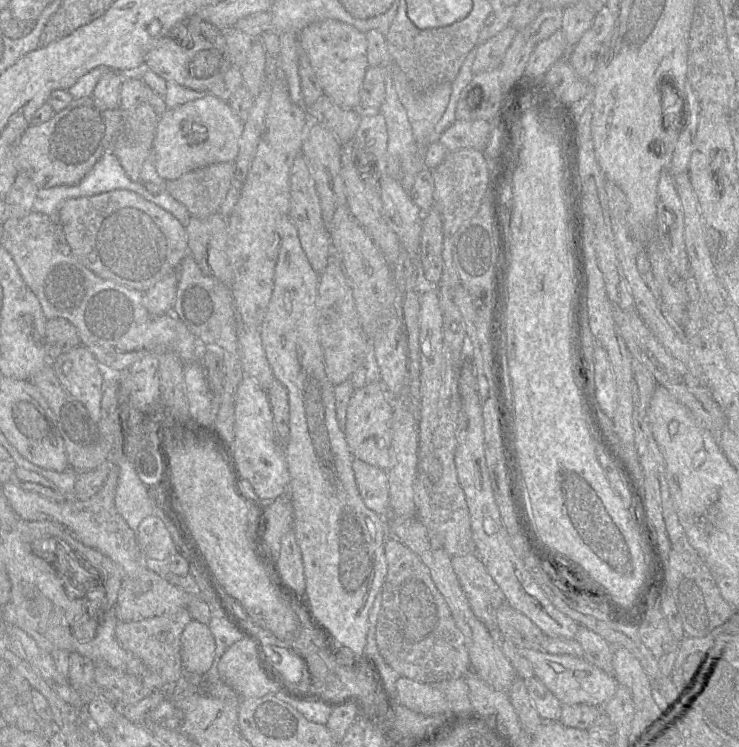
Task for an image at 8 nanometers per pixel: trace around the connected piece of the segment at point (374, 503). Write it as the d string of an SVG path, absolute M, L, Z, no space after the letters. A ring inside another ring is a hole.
M356 458L352 469L365 506L379 516L390 517L387 472Z

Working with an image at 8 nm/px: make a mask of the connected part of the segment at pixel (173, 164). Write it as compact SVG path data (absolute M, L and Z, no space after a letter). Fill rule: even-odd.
M205 93L200 98L167 109L158 120L152 145L152 157L157 173L164 180L175 180L183 174L215 163L233 162L239 151L239 139L243 131L243 121L225 101Z

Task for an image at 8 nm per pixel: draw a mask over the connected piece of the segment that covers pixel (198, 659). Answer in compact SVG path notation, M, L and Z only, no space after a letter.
M191 620L180 636L180 657L184 673L203 676L212 666L215 640L208 625Z

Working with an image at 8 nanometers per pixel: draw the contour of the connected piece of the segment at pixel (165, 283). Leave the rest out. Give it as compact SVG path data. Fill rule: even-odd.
M178 270L168 274L143 293L143 304L151 316L172 313L177 282Z

